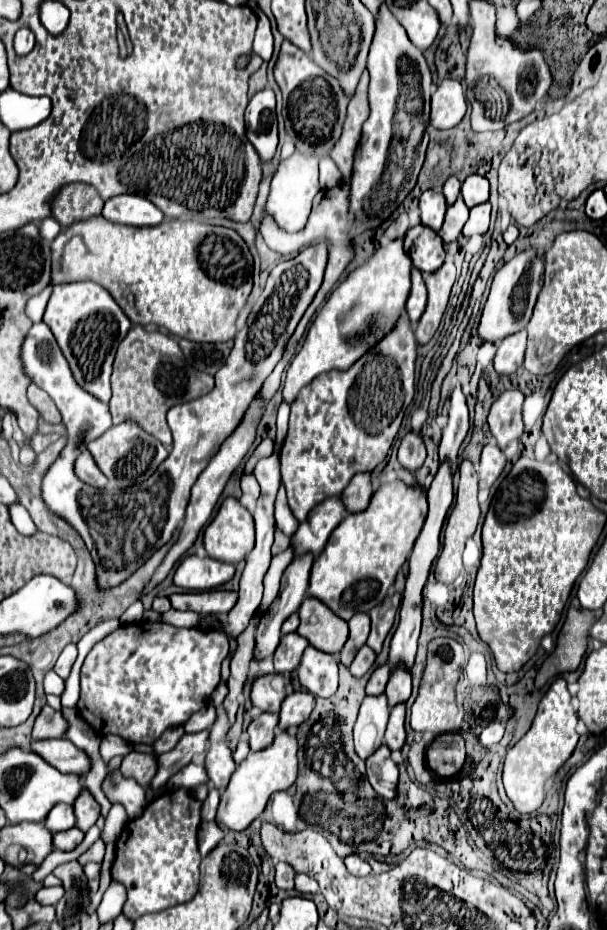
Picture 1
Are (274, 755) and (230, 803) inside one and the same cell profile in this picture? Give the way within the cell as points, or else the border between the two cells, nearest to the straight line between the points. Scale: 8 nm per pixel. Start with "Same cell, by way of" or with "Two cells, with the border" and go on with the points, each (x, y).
Same cell, by way of (251, 780)

